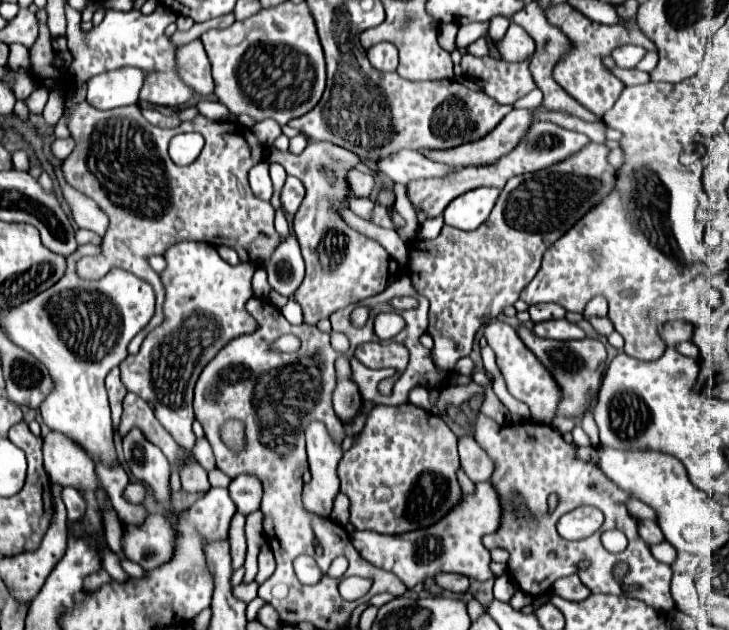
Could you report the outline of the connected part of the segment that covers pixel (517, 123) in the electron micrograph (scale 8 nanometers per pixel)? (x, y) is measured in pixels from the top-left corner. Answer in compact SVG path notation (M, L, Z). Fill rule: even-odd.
M512 110L504 120L478 142L466 142L466 146L454 146L454 150L418 150L434 162L448 166L482 166L492 164L500 156L508 154L526 134L532 124L528 110Z

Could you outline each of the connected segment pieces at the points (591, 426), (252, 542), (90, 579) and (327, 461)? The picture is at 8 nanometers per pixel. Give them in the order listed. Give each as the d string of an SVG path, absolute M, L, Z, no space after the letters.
M586 412L586 414L584 414L580 426L582 426L584 432L590 436L592 446L598 446L598 442L600 442L600 440L598 440L598 428L596 428L596 422L594 422L594 418L592 418L592 412Z
M256 510L256 512L246 516L246 544L248 544L248 548L246 548L246 562L244 562L244 570L246 570L244 582L246 584L252 582L254 576L256 576L256 556L260 552L260 546L266 542L260 514L262 512Z
M104 570L94 574L90 574L84 579L84 586L86 586L86 592L95 592L100 589L104 584L110 582L110 575Z
M312 422L306 428L306 448L308 448L308 462L310 462L310 472L312 472L312 480L308 484L304 484L304 492L302 492L302 504L308 512L318 514L328 518L332 512L332 504L334 504L334 496L340 490L340 480L336 474L336 466L342 458L342 448L340 444L336 444L330 434L326 432L322 422Z

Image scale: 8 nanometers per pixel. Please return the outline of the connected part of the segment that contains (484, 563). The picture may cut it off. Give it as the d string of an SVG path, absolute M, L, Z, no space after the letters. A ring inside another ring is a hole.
M480 482L476 484L476 492L472 496L464 494L462 502L454 510L450 510L446 518L442 518L440 522L436 522L426 530L414 530L398 536L378 534L374 530L368 532L356 530L350 536L350 540L354 542L358 554L366 558L366 562L396 574L406 588L414 588L416 584L424 582L424 578L434 578L440 572L456 572L484 582L496 576L488 568L490 552L484 548L482 536L498 530L500 516L502 516L502 508L496 490L492 488L490 482Z

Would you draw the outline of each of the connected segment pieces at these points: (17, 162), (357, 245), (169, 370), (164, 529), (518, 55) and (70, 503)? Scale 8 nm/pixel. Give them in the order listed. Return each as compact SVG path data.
M18 150L12 154L12 162L14 162L14 168L18 170L29 170L30 158L27 150Z
M310 142L302 154L280 152L270 146L266 162L284 166L286 174L300 178L306 188L304 202L294 216L294 232L306 262L306 276L294 292L294 300L304 310L304 322L316 324L340 308L384 292L392 276L390 254L376 240L370 240L346 226L346 222L336 214L336 204L340 204L338 200L348 200L350 194L344 180L346 172L360 164L360 158L330 142Z
M178 242L166 250L166 268L160 272L164 290L166 290L166 300L164 300L164 322L154 328L142 342L138 354L128 356L122 366L122 384L126 386L128 392L138 394L146 402L150 402L150 408L154 410L158 422L172 434L172 438L186 450L192 450L196 436L192 432L192 422L194 422L194 412L192 412L192 394L194 394L194 384L204 370L206 362L226 346L232 338L238 338L242 334L250 334L256 330L254 318L246 312L246 300L252 298L252 288L250 280L254 274L254 266L250 264L228 264L224 262L216 248L206 242Z
M148 514L138 526L122 524L124 556L144 570L154 570L168 562L174 552L176 532L162 514Z
M510 24L506 36L496 42L496 48L500 50L504 60L520 62L534 52L534 40L518 24Z
M62 488L62 502L68 510L68 520L70 522L76 522L80 516L84 516L86 502L76 488Z

